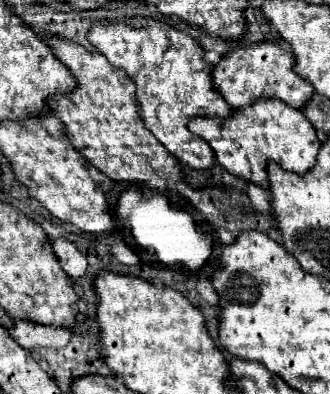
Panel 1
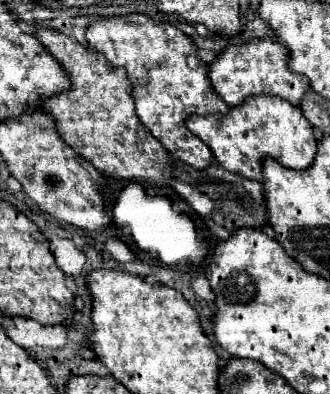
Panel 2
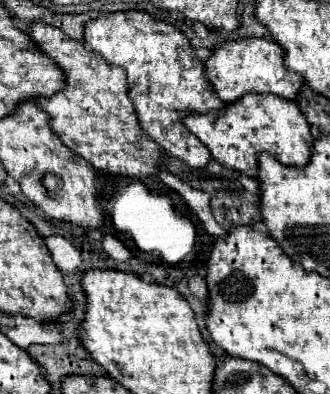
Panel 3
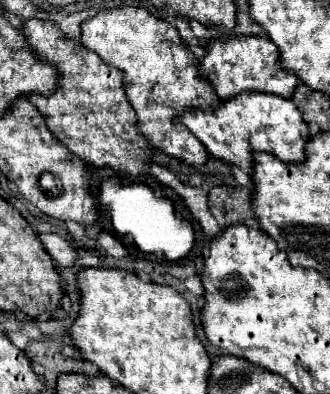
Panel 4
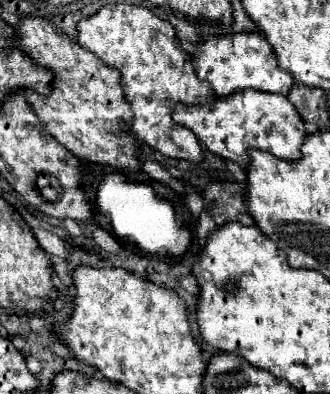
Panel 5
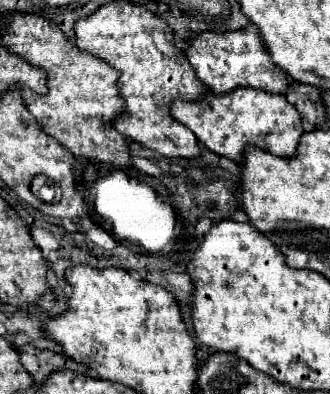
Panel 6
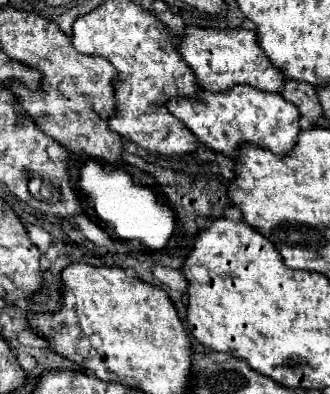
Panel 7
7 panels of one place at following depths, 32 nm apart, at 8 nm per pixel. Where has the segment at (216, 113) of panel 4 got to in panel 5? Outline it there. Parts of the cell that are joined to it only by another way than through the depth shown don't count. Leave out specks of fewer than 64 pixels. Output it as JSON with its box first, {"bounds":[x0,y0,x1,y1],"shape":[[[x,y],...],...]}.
{"bounds":[172,88,306,168],"shape":[[[250,88],[234,92],[232,96],[214,98],[212,108],[210,104],[204,106],[176,104],[172,116],[176,122],[190,128],[196,134],[196,138],[206,146],[206,150],[210,150],[220,158],[236,162],[240,168],[246,168],[250,148],[268,150],[270,154],[282,160],[296,160],[300,158],[300,146],[306,136],[304,122],[286,96]]]}

